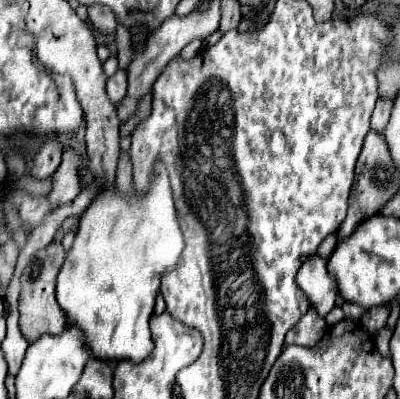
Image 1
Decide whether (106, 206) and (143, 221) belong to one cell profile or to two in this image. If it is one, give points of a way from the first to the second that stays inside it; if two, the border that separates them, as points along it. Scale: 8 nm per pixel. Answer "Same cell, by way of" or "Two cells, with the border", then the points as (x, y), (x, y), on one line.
Same cell, by way of (126, 212)

